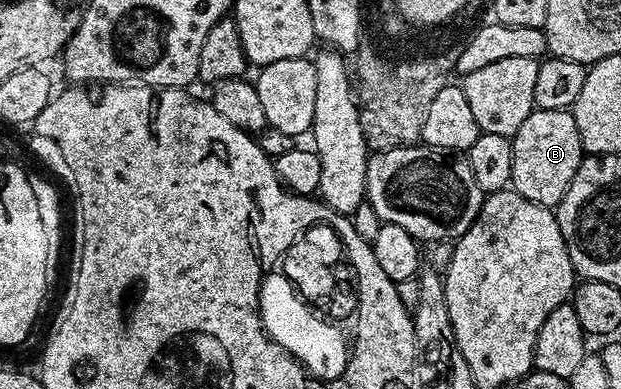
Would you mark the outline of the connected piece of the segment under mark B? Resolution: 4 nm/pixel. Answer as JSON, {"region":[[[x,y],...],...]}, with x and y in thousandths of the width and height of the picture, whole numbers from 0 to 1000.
{"region":[[[921,280],[858,285],[836,319],[836,339],[826,347],[826,398],[823,401],[824,486],[836,504],[870,530],[894,535],[913,504],[926,442],[939,404],[932,319],[926,319]]]}

